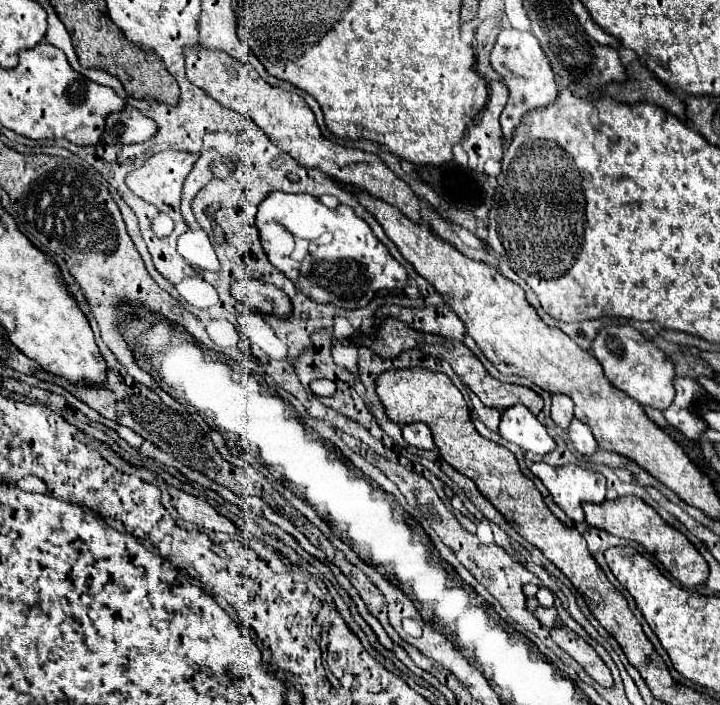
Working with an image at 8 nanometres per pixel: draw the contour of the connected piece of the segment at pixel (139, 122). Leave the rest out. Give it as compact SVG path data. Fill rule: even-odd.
M125 106L121 112L109 114L105 120L103 142L107 144L135 144L145 142L157 132L157 124L143 116L133 106Z

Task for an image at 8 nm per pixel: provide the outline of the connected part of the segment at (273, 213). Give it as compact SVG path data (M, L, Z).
M271 192L261 204L257 212L257 228L261 246L269 258L269 262L279 268L293 284L309 298L317 302L333 302L335 306L353 310L367 306L367 302L379 290L403 290L407 286L407 272L405 268L391 258L387 248L375 238L369 224L355 216L349 206L339 204L335 210L323 206L313 196L303 194L285 194L285 192Z

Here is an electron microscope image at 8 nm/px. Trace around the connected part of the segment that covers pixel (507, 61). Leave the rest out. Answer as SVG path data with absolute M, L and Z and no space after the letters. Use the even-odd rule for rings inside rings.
M503 30L489 54L489 62L493 66L493 70L503 78L507 90L509 90L509 100L503 108L501 114L501 126L503 126L503 134L505 134L505 144L511 140L513 130L517 128L517 124L521 122L521 118L541 106L549 106L555 102L557 98L557 90L555 90L555 78L553 78L553 70L549 66L549 60L545 58L539 40L529 34L529 32L519 32L519 30Z

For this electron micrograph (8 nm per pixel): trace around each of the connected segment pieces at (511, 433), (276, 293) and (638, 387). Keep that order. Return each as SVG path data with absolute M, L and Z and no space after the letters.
M513 404L501 412L499 434L507 442L521 446L525 452L531 450L535 454L547 454L555 448L545 426L523 404Z
M243 278L237 282L231 282L231 294L235 300L263 312L263 314L289 314L289 296L279 290L273 284L267 284L263 280Z
M607 326L603 328L591 348L593 356L605 370L605 378L617 390L625 392L629 398L639 402L641 406L651 406L657 410L667 410L675 398L673 378L675 378L675 362L671 356L661 352L653 342L645 340L633 326Z

